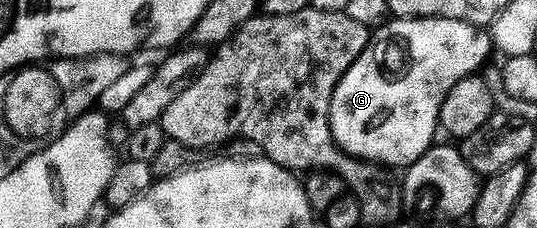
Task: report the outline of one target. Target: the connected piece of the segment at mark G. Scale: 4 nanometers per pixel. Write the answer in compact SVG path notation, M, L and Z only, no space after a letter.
M391 17L382 25L374 28L373 34L370 36L367 48L359 54L357 61L353 61L353 65L349 65L349 69L341 77L341 81L337 81L337 85L333 89L333 97L331 98L331 136L335 138L335 144L342 151L349 155L355 156L357 159L365 159L369 163L378 163L388 169L406 169L412 163L417 162L422 155L433 146L431 139L437 132L439 127L439 110L441 109L441 101L445 101L445 93L449 93L449 89L464 78L466 75L474 75L480 70L479 66L487 59L487 50L492 50L493 44L486 30L480 29L474 23L466 23L465 21L457 21L456 19L405 19L402 17Z

